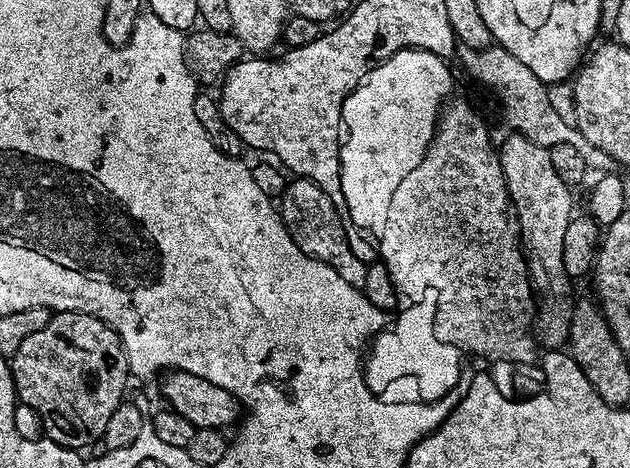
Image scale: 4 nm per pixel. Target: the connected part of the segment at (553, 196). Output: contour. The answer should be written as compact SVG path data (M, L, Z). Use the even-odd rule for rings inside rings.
M516 134L506 135L506 140L499 144L499 155L501 157L501 169L507 182L509 199L512 211L515 213L515 223L519 229L521 246L525 259L529 266L529 282L535 293L535 332L541 335L541 340L549 350L557 350L569 339L569 323L575 303L573 296L574 281L563 270L563 237L567 235L567 226L575 215L573 209L573 196L570 185L555 174L555 166L551 166L551 154L549 149L531 142L527 138Z

